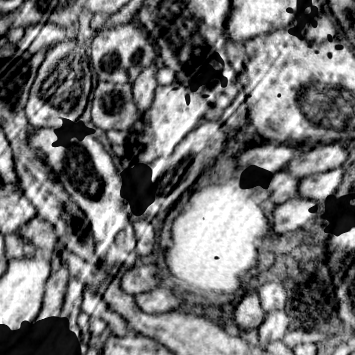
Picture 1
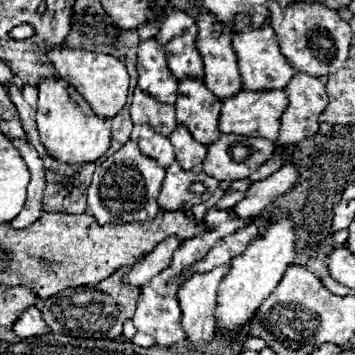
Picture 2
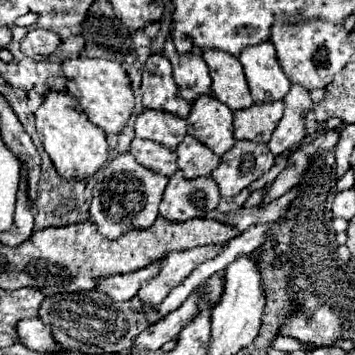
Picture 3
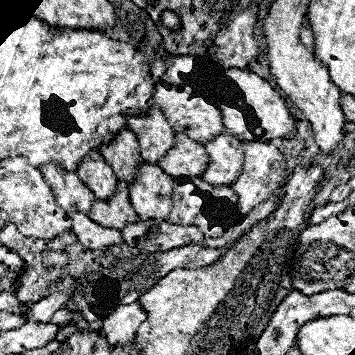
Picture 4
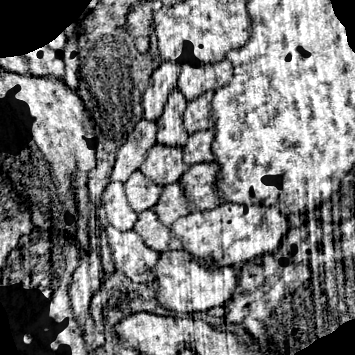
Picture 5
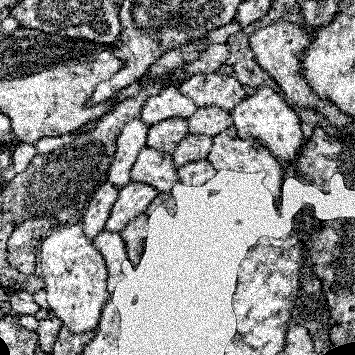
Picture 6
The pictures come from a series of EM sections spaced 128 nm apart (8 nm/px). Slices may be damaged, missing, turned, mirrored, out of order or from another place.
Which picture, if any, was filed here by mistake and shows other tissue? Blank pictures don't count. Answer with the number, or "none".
1

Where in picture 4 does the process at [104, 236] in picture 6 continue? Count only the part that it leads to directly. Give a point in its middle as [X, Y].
[69, 192]

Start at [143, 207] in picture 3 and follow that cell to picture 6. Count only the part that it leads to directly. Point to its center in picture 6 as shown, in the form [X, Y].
[209, 88]

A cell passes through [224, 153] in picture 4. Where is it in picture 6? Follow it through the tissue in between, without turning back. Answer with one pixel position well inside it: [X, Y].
[211, 120]

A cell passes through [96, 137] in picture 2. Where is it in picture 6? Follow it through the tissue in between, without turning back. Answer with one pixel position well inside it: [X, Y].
[269, 120]

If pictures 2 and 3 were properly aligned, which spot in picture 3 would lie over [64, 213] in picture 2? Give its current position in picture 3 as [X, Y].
[63, 216]

